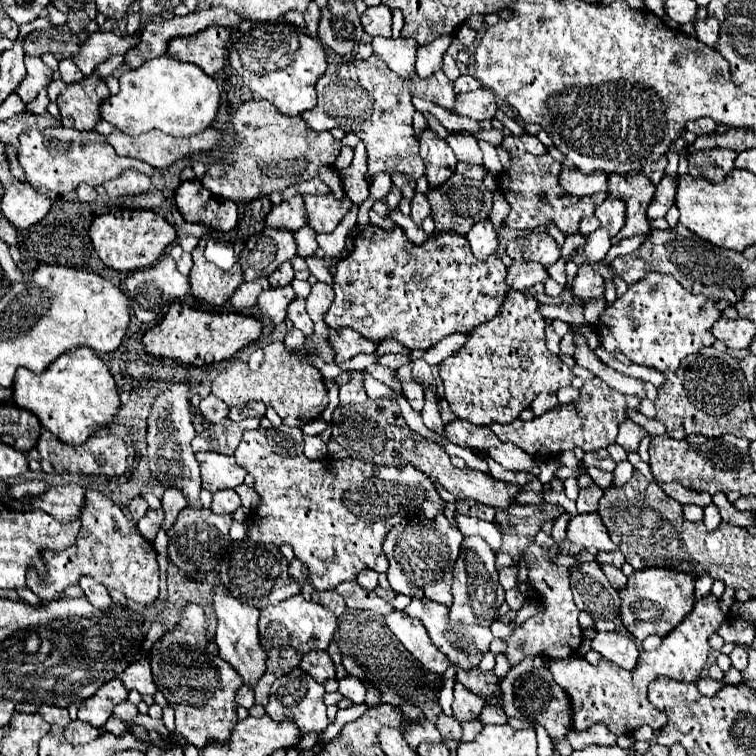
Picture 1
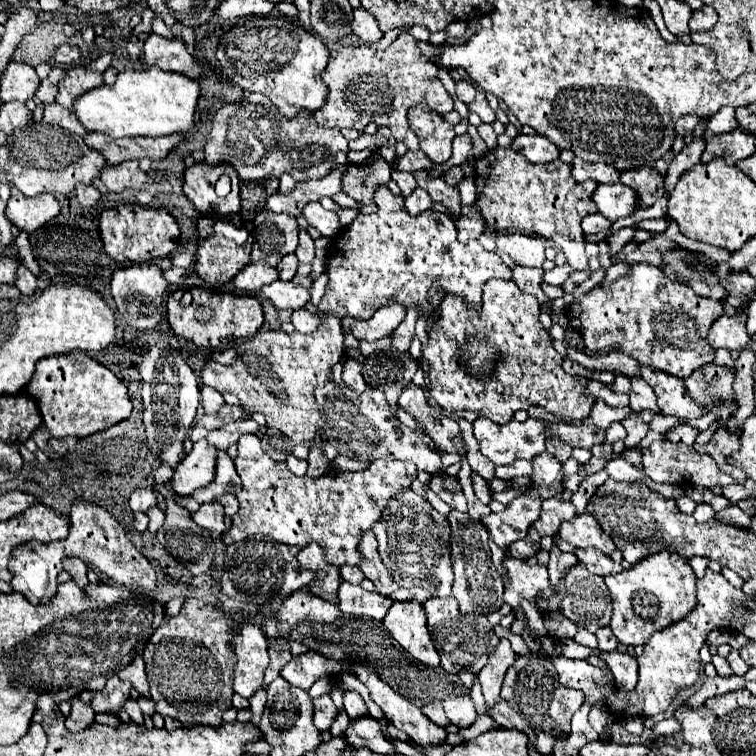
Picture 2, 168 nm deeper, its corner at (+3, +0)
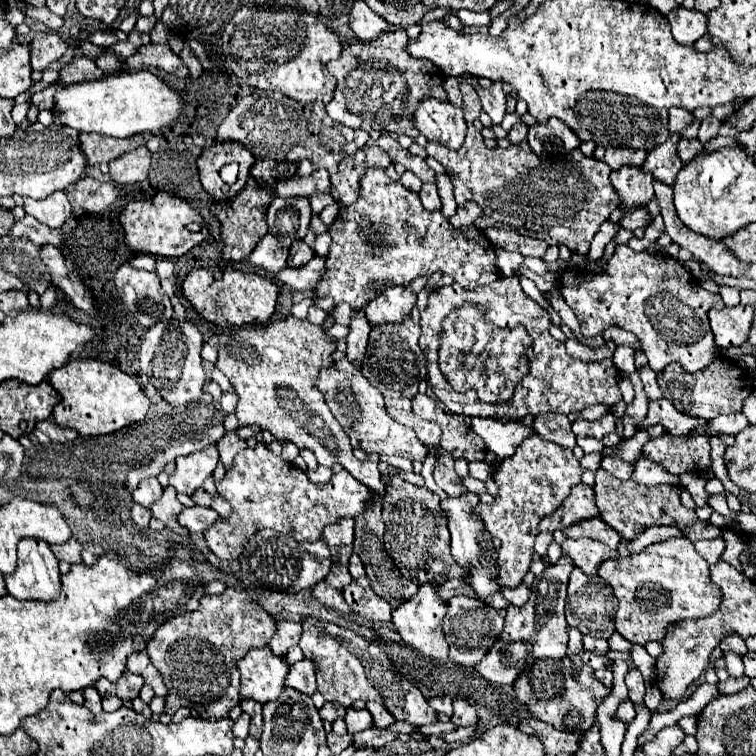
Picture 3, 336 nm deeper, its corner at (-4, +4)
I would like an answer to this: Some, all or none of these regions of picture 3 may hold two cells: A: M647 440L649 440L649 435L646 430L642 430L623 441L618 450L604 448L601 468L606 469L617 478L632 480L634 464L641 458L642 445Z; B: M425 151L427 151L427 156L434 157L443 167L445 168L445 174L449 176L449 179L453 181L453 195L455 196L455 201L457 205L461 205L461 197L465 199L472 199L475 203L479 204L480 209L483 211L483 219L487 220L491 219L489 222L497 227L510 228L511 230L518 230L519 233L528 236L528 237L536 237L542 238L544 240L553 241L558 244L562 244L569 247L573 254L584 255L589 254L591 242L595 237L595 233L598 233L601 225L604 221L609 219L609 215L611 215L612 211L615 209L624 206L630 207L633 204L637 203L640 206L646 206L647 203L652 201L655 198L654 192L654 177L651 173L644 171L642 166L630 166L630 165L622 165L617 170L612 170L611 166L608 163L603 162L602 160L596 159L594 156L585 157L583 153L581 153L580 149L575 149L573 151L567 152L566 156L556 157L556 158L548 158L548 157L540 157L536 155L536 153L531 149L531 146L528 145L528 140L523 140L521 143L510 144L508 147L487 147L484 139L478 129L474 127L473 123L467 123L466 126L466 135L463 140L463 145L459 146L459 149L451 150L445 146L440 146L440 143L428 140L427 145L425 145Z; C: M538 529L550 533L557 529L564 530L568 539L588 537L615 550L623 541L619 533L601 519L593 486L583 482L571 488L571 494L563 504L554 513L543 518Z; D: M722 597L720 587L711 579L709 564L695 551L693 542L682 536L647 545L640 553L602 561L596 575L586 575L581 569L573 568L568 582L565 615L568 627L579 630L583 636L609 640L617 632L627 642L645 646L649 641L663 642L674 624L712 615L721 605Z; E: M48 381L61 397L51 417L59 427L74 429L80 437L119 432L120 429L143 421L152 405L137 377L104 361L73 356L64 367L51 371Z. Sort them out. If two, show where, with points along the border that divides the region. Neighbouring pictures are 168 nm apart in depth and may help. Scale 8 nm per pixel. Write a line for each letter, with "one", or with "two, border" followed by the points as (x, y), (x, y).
A: two, border (604, 456), (620, 456), (633, 464)
B: two, border (611, 169), (609, 173), (610, 183), (618, 194), (621, 205)
C: two, border (599, 516), (579, 520), (564, 530)
D: two, border (597, 574), (612, 588), (617, 602), (613, 620), (616, 631)
E: one

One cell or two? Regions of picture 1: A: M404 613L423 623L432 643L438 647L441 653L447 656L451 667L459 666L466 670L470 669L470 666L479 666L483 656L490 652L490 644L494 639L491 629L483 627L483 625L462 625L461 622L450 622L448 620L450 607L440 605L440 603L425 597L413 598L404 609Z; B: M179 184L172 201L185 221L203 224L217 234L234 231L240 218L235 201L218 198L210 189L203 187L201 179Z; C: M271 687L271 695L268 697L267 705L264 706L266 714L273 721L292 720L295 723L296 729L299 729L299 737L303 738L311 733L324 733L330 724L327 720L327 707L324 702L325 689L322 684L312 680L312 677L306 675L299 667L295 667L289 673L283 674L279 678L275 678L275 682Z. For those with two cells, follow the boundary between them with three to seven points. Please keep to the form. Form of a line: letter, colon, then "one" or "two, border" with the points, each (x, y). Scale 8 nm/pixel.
A: one
B: one
C: one

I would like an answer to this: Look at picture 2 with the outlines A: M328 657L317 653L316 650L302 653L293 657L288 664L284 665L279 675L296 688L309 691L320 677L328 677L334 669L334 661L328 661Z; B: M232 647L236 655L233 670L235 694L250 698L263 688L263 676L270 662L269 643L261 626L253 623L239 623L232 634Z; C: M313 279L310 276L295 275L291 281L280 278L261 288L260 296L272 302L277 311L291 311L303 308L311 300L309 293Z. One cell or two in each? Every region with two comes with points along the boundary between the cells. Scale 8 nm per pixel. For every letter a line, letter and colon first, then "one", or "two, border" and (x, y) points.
A: one
B: one
C: one

